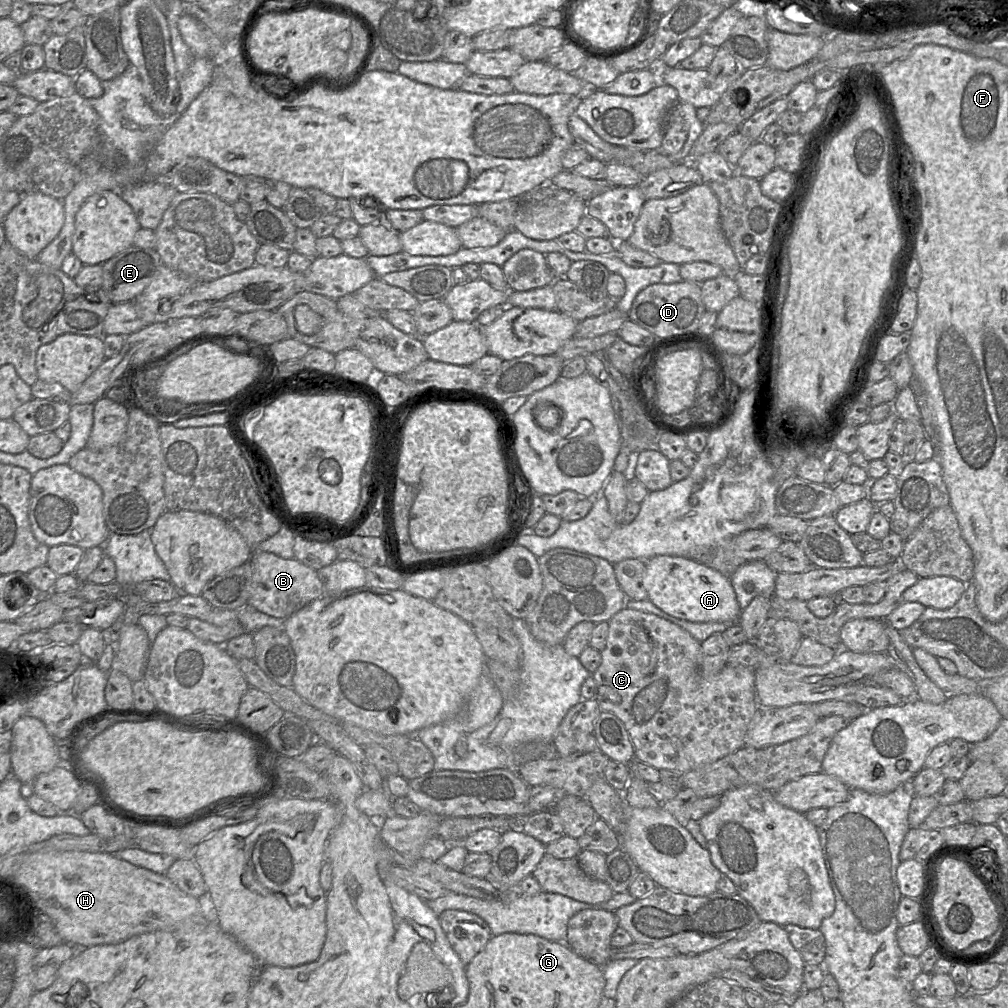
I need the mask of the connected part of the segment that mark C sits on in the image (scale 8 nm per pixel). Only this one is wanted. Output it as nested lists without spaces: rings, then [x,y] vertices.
[[[623,607],[608,621],[609,631],[606,646],[601,651],[601,664],[597,670],[591,673],[596,681],[598,701],[601,712],[610,712],[617,716],[625,725],[634,748],[634,757],[645,764],[658,770],[677,770],[685,773],[698,769],[704,765],[713,763],[743,747],[744,740],[759,706],[754,669],[746,666],[726,666],[713,678],[701,683],[698,666],[700,664],[701,642],[695,639],[689,632],[660,616],[632,608]]]

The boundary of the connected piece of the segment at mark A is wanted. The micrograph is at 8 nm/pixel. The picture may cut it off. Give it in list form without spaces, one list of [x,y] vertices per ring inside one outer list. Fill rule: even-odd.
[[[657,555],[646,560],[643,585],[648,599],[676,618],[691,622],[734,623],[742,612],[730,576],[687,557]]]

